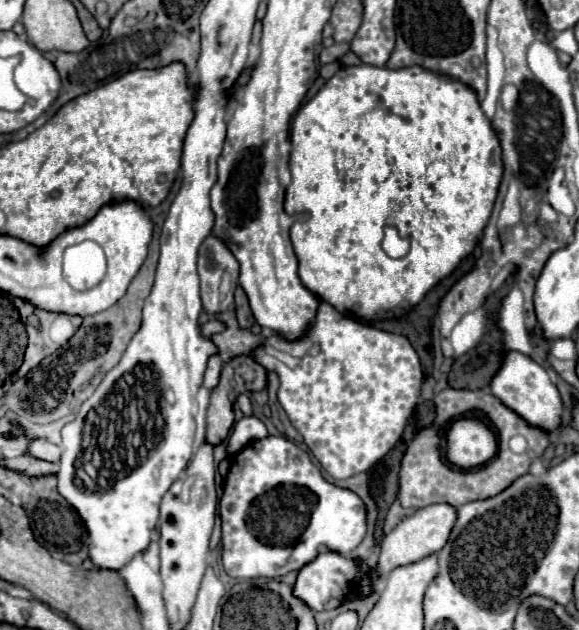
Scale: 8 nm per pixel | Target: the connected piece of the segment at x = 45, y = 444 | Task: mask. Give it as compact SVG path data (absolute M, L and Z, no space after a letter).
M37 439L31 443L29 447L29 455L37 457L37 459L43 459L43 461L51 461L51 463L57 463L59 457L61 457L61 447L49 443L49 441L43 441L43 439Z

